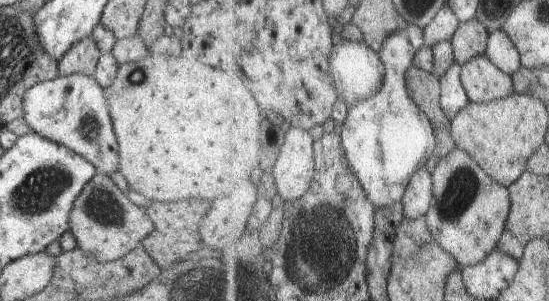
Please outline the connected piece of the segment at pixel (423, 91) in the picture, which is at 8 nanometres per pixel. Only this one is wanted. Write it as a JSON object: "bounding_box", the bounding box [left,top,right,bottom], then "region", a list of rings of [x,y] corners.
{"bounding_box":[408,66,453,127],"region":[[[412,66],[408,71],[408,83],[415,99],[435,123],[453,127],[453,119],[448,117],[442,105],[443,80],[441,76],[421,67]]]}

